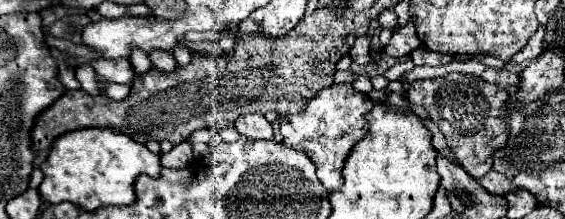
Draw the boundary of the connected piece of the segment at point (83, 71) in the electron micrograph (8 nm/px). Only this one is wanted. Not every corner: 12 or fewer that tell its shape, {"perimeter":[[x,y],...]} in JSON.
{"perimeter":[[90,64],[76,68],[76,78],[88,94],[96,94],[96,72]]}

